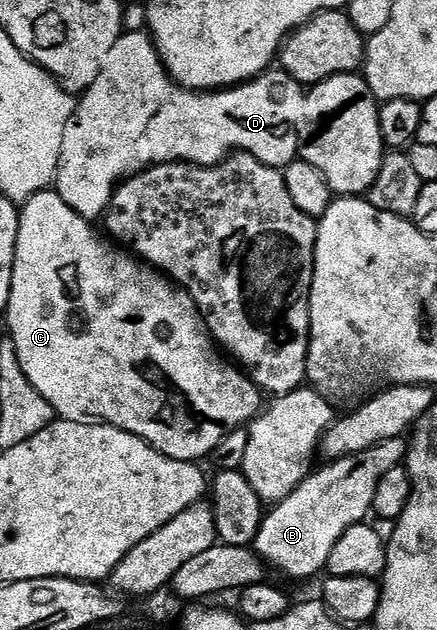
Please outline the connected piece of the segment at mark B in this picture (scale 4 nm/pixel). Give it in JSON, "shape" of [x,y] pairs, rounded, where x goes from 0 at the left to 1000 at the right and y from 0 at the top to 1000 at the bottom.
{"shape":[[[892,695],[847,714],[812,717],[778,730],[744,735],[744,743],[725,741],[705,751],[705,757],[682,770],[659,789],[641,795],[606,817],[590,848],[581,875],[606,897],[634,902],[650,914],[668,921],[705,921],[712,914],[739,910],[751,898],[751,887],[764,875],[773,854],[801,841],[801,835],[835,830],[854,817],[851,792],[865,765],[890,746],[918,741],[929,730],[929,705],[918,695]]]}

